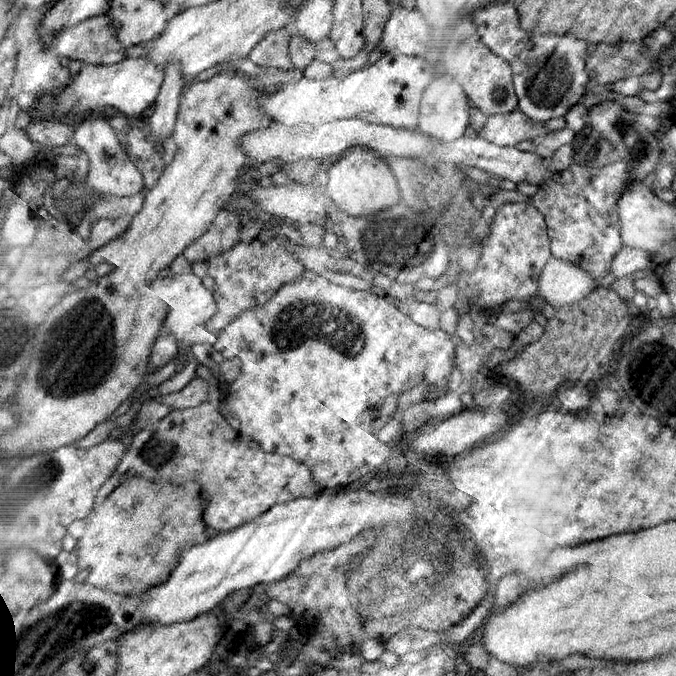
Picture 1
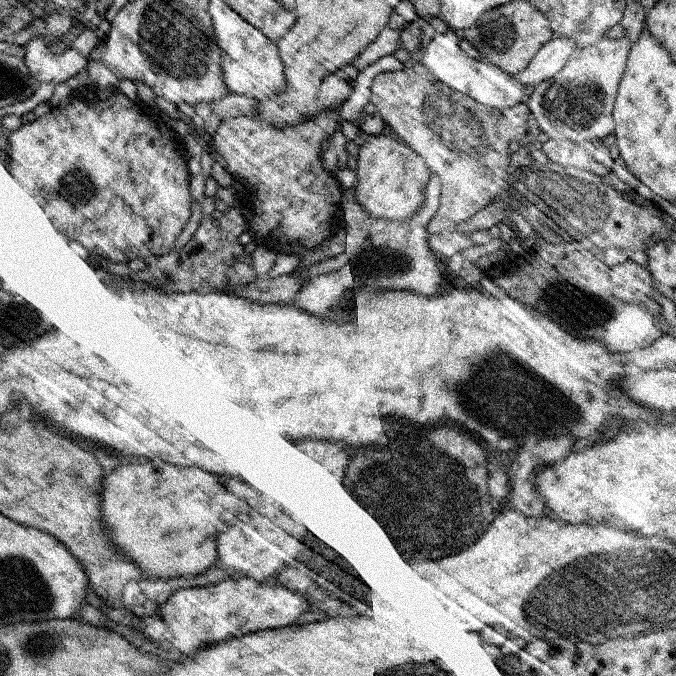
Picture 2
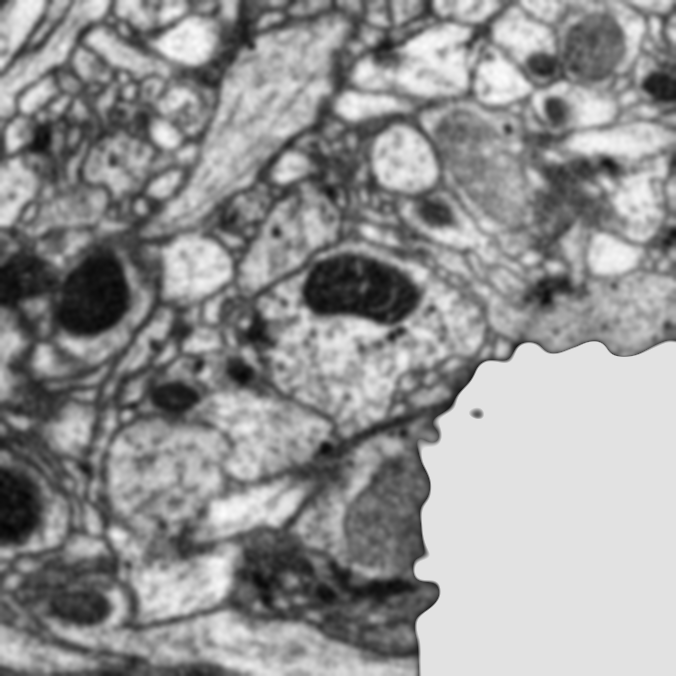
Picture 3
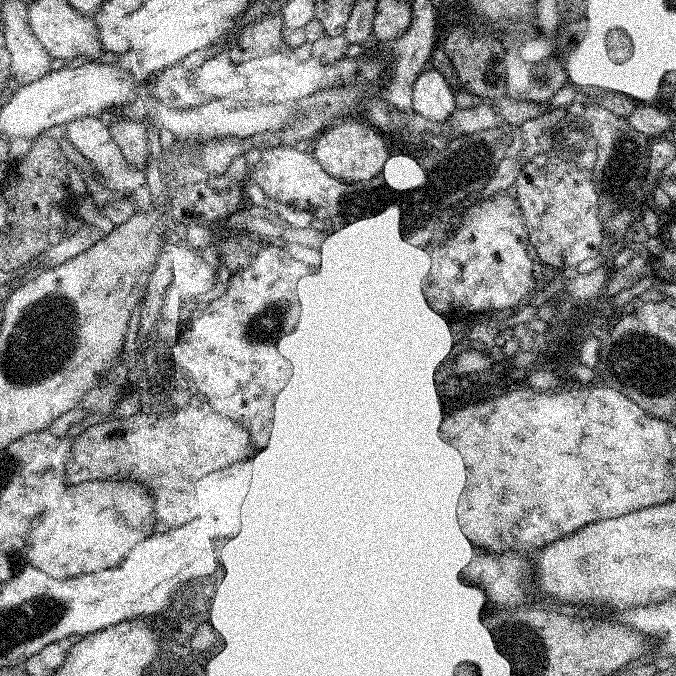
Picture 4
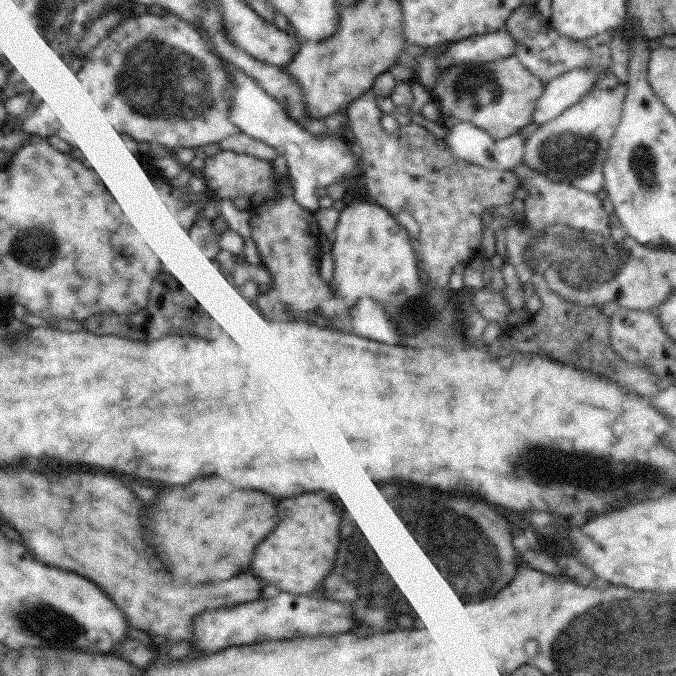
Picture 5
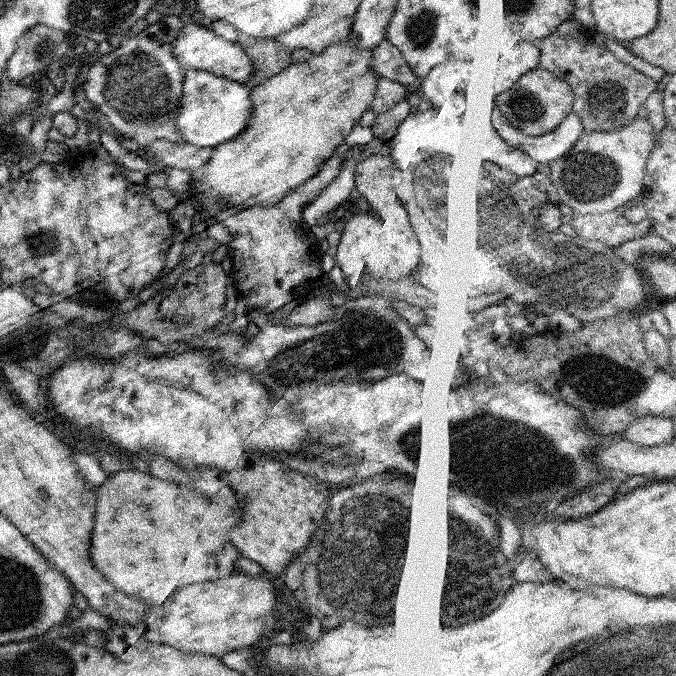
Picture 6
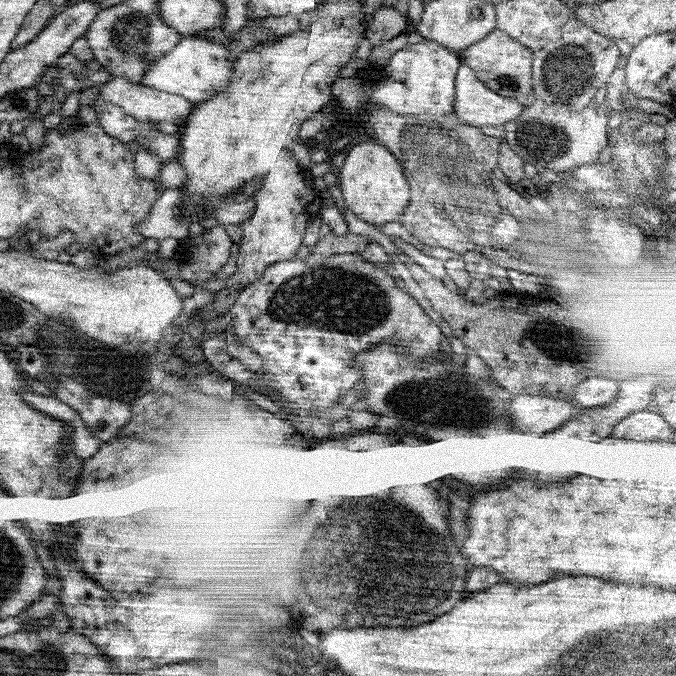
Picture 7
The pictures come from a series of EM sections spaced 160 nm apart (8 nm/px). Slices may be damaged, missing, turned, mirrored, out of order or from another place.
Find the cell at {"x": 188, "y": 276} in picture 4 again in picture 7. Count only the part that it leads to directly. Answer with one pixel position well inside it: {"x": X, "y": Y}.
{"x": 129, "y": 309}

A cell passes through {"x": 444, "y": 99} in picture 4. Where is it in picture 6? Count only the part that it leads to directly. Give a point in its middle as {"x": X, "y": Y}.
{"x": 553, "y": 147}

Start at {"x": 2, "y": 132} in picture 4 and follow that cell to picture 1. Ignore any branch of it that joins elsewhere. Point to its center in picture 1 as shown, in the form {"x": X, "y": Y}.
{"x": 134, "y": 85}

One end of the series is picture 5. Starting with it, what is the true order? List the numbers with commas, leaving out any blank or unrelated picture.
5, 2, 6, 7, 3, 1, 4

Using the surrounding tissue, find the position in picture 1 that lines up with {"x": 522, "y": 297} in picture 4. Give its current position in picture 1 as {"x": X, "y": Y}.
{"x": 535, "y": 313}

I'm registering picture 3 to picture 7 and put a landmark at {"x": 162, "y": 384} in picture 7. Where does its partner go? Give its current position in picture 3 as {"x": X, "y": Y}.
{"x": 206, "y": 350}

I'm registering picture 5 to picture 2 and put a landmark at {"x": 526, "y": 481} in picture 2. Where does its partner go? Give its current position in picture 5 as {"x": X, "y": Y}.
{"x": 540, "y": 533}

